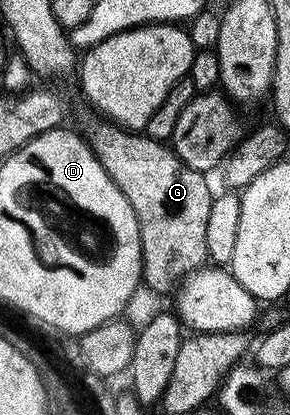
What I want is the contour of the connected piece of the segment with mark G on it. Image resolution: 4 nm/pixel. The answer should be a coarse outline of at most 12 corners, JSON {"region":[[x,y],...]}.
{"region":[[98,119],[88,144],[136,211],[142,280],[208,261],[205,176],[169,144]]}

